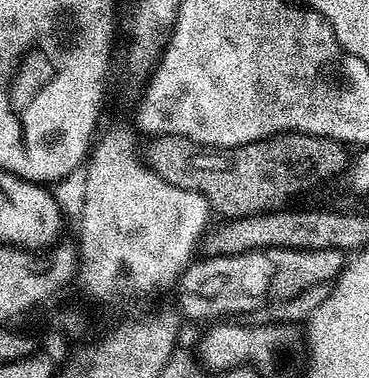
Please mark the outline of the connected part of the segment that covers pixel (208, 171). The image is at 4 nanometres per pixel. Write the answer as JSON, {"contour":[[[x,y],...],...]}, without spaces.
{"contour":[[[276,133],[255,143],[240,145],[234,149],[210,149],[186,137],[163,135],[154,137],[143,149],[143,160],[159,179],[187,191],[202,193],[214,214],[222,213],[225,219],[240,219],[256,213],[271,213],[286,208],[304,189],[313,189],[332,177],[340,178],[347,168],[346,146],[330,137],[316,137],[310,133]]]}

